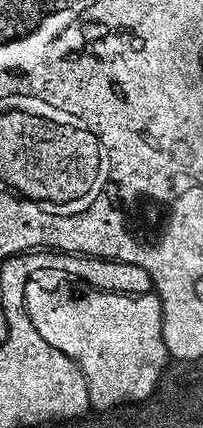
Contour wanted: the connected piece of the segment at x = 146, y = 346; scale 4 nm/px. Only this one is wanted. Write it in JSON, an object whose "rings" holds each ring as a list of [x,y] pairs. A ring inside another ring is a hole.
{"rings":[[[49,269],[49,299],[45,304],[32,304],[27,315],[37,334],[81,370],[89,405],[93,409],[113,411],[123,407],[123,399],[135,402],[139,397],[139,381],[153,381],[166,372],[167,354],[161,338],[161,299],[156,292],[108,293],[88,288],[71,277],[64,277],[59,271]]]}

